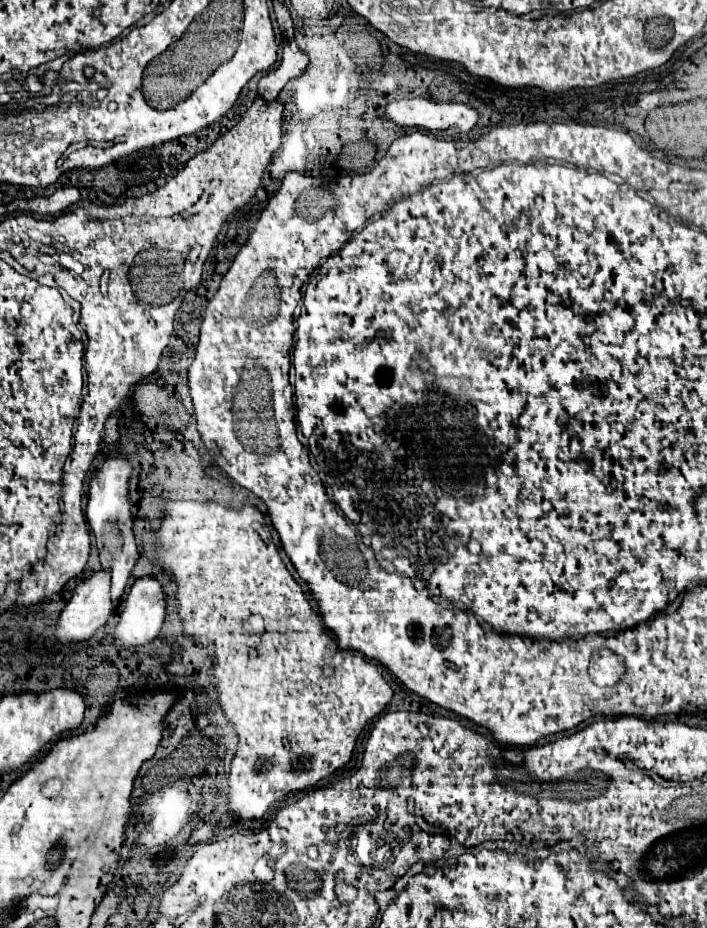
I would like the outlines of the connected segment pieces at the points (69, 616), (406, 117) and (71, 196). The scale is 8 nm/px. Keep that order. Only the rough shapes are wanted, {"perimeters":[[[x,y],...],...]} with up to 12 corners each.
{"perimeters":[[[110,571],[82,581],[60,615],[60,643],[90,639],[114,605]],[[400,99],[386,107],[398,125],[468,133],[480,113],[464,103]],[[64,187],[50,197],[38,197],[30,209],[56,215],[80,199],[76,187]]]}

